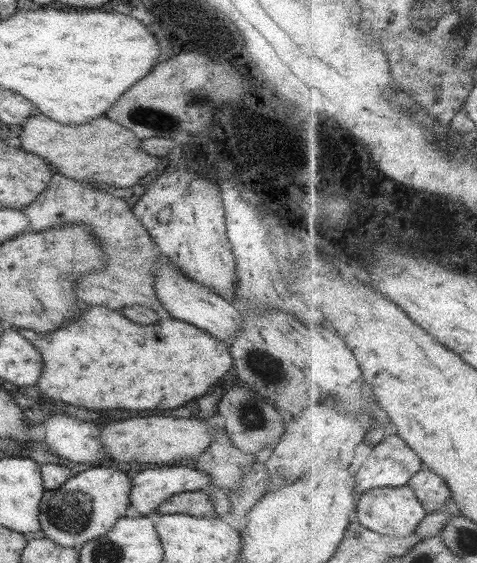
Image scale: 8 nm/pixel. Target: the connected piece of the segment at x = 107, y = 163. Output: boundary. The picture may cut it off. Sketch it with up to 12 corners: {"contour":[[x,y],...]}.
{"contour":[[37,112],[24,150],[80,182],[130,188],[160,164],[108,118]]}

